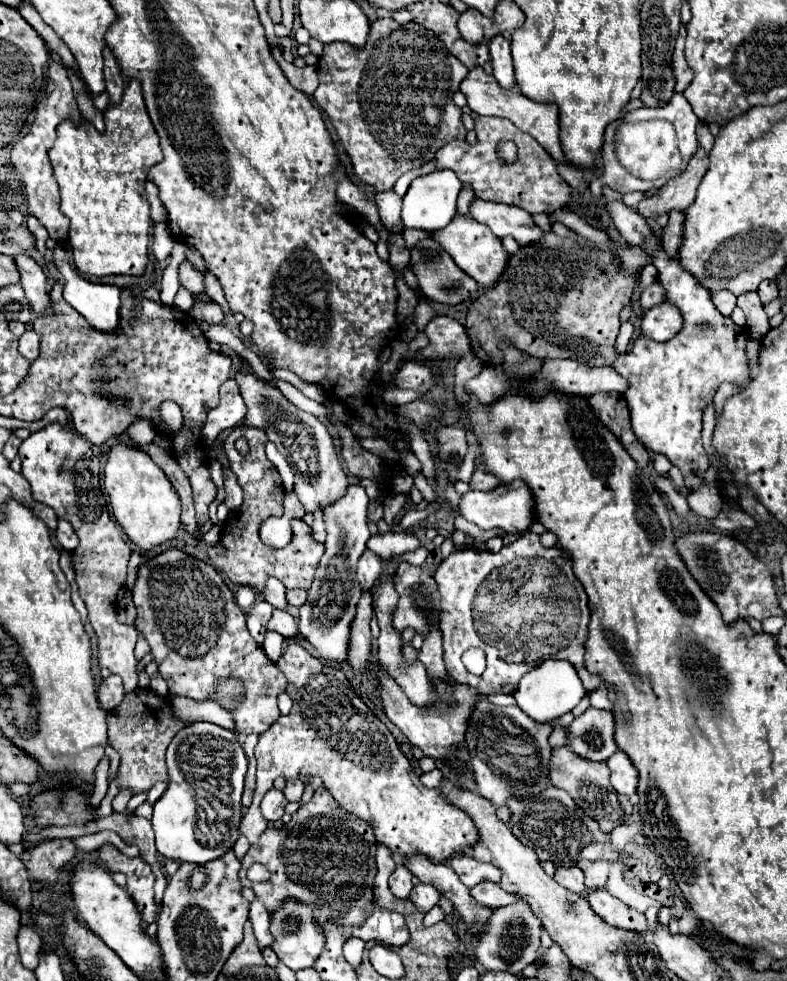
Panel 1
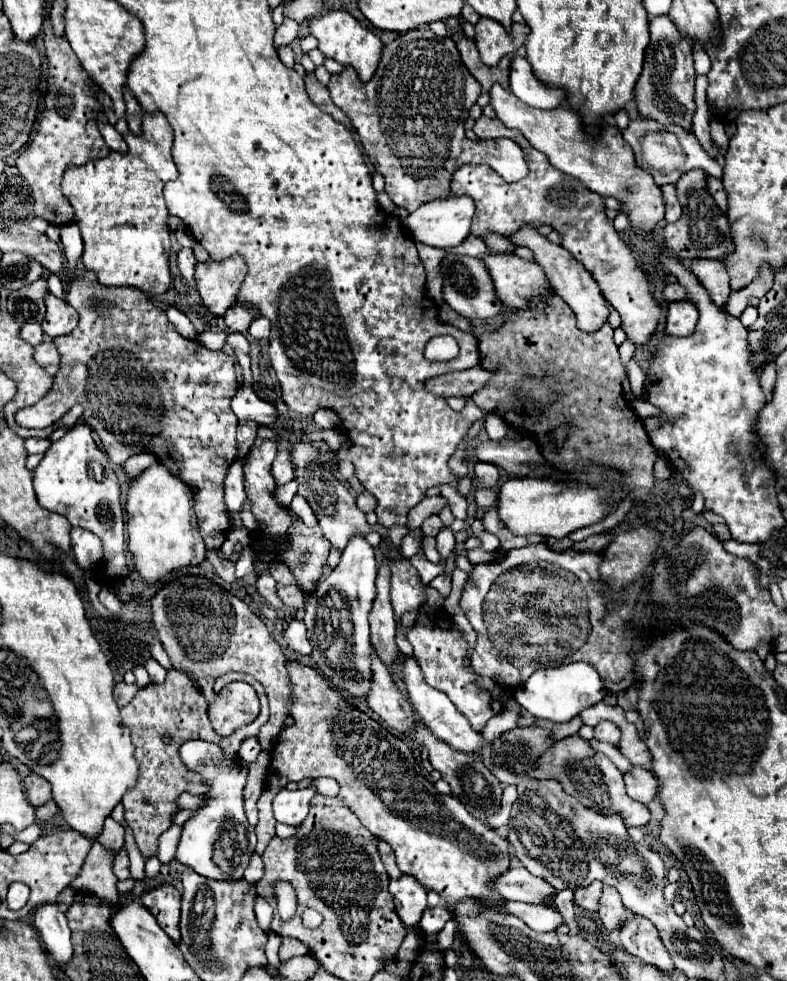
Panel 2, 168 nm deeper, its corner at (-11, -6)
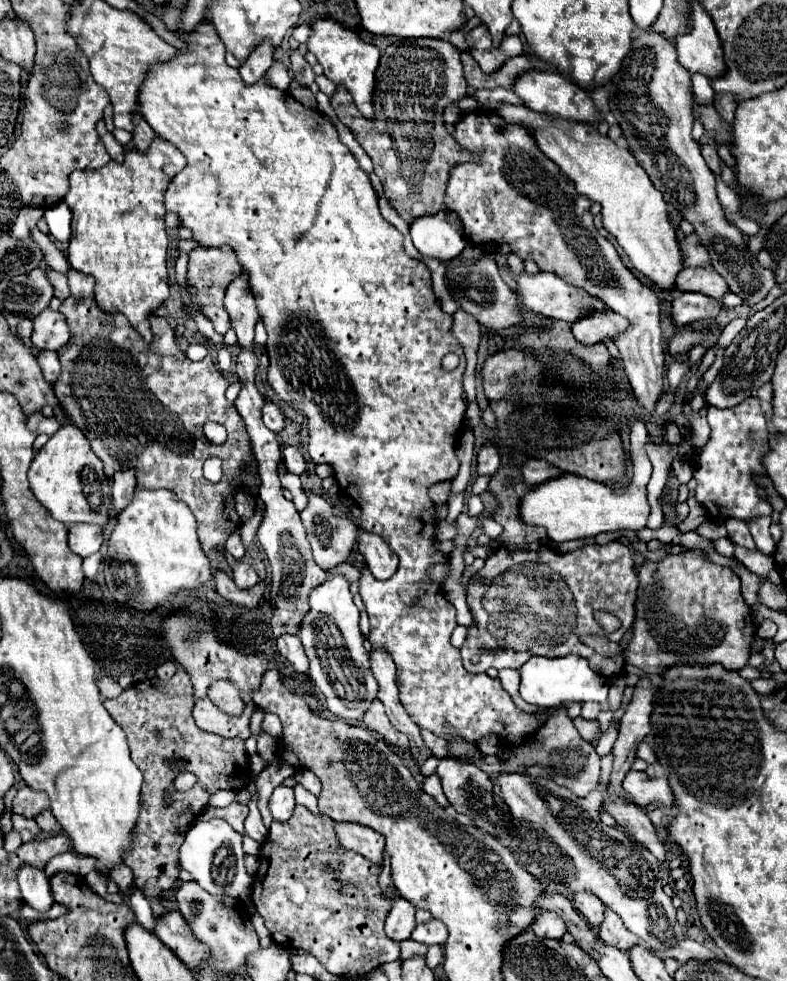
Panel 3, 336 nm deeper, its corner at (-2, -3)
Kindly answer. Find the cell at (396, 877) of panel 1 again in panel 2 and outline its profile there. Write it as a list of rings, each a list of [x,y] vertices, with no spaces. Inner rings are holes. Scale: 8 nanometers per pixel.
[[[406,874],[398,880],[392,880],[388,890],[396,902],[396,912],[404,926],[416,926],[426,908],[426,888]]]

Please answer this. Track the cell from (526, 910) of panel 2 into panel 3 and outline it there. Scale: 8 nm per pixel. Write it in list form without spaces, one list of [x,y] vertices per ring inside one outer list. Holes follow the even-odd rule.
[[[539,911],[535,915],[535,923],[533,923],[533,933],[541,939],[563,939],[563,935],[567,933],[565,921],[553,913],[553,911]]]

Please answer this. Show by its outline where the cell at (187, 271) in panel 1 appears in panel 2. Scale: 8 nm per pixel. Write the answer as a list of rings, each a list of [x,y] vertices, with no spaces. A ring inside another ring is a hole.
[[[232,256],[224,262],[208,260],[196,264],[196,290],[204,306],[214,316],[224,316],[226,310],[236,302],[238,288],[246,276],[246,264],[242,256]]]

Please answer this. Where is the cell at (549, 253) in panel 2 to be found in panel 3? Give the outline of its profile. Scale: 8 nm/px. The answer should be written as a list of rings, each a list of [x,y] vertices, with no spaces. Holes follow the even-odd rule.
[[[607,309],[605,313],[597,313],[597,315],[579,319],[579,323],[571,325],[575,339],[585,345],[603,343],[605,339],[615,341],[617,335],[625,333],[625,327],[629,327],[629,321],[611,309]]]

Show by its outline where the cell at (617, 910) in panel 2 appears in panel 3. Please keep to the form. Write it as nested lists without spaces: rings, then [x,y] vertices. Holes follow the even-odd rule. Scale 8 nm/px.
[[[611,909],[605,911],[605,921],[599,929],[599,937],[603,939],[603,943],[609,943],[611,947],[617,947],[617,949],[627,949],[627,947],[639,945],[637,935],[629,933],[625,929],[625,925],[621,923],[621,919],[617,919],[617,915]]]

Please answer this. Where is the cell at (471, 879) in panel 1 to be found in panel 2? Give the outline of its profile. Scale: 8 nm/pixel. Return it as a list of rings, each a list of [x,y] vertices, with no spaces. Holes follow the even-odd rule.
[[[522,866],[510,868],[510,870],[506,870],[506,874],[492,878],[488,882],[488,886],[490,886],[490,890],[498,892],[506,900],[518,900],[518,902],[530,902],[530,904],[540,904],[546,896],[556,894],[556,890],[548,882],[532,876]]]

